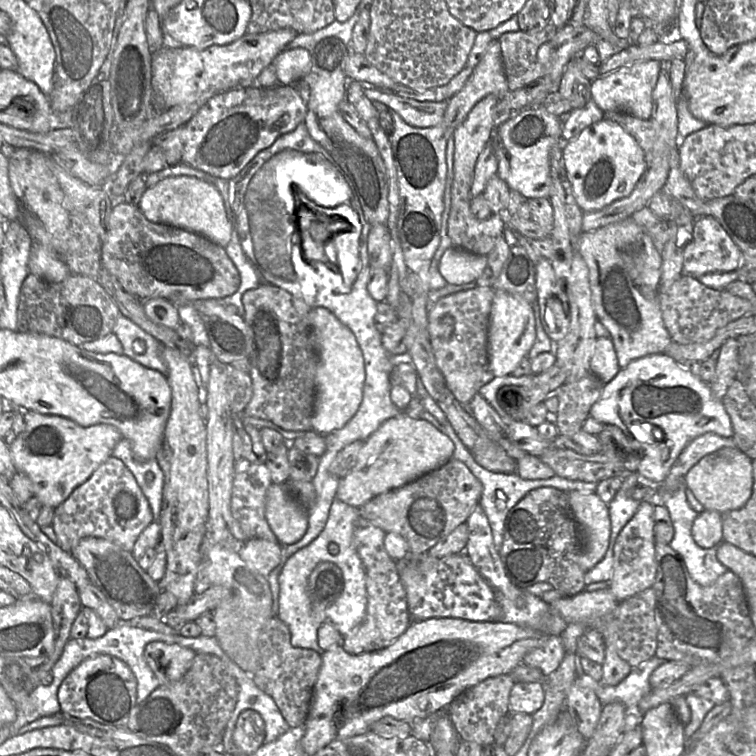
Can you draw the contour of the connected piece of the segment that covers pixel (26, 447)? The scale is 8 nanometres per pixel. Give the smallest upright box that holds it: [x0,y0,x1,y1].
[9,410,122,509]

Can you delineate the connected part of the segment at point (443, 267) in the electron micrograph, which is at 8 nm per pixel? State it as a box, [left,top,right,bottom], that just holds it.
[439,246,487,285]

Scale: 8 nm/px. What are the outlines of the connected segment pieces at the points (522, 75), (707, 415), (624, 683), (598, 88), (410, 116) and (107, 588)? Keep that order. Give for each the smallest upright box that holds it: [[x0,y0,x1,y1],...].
[[499,22,557,91],[590,354,733,484],[584,656,667,713],[592,60,662,119],[364,86,447,127],[72,537,161,622]]

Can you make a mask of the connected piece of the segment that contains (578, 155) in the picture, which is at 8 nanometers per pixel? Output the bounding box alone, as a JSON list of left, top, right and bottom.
[562,118,646,212]

